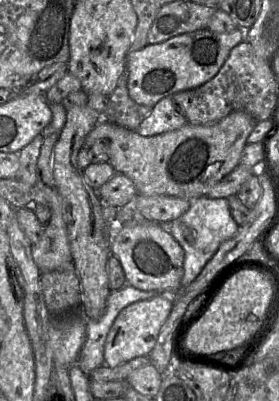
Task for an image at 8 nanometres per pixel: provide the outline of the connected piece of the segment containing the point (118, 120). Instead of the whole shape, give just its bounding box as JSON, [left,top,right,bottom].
[102,73,152,130]

